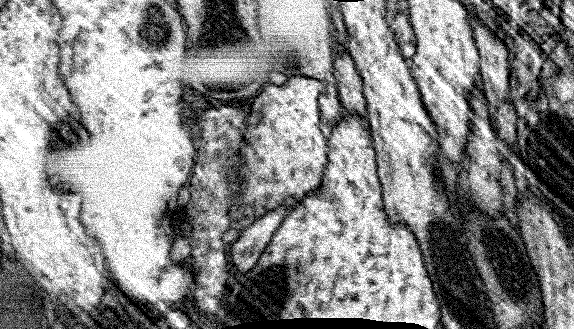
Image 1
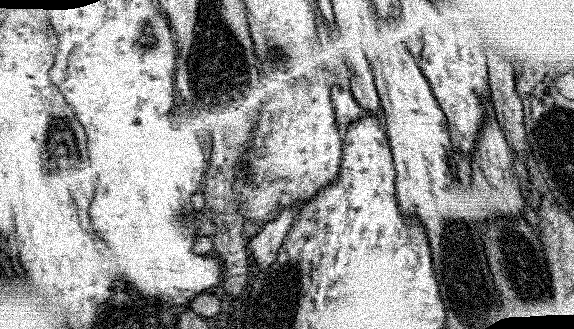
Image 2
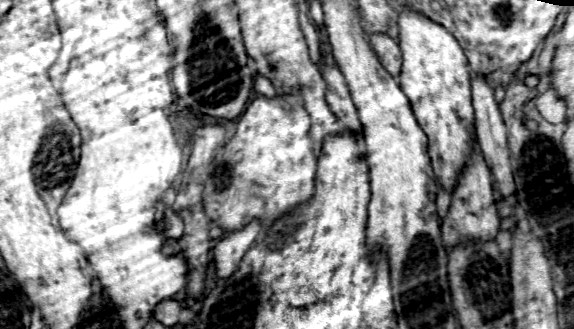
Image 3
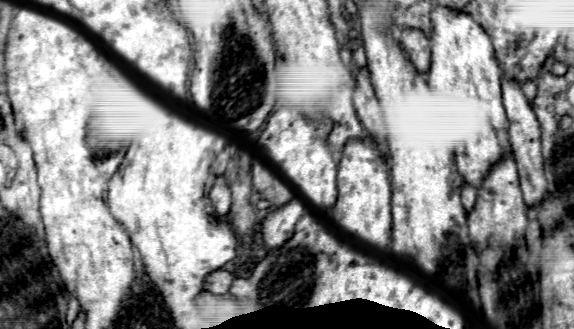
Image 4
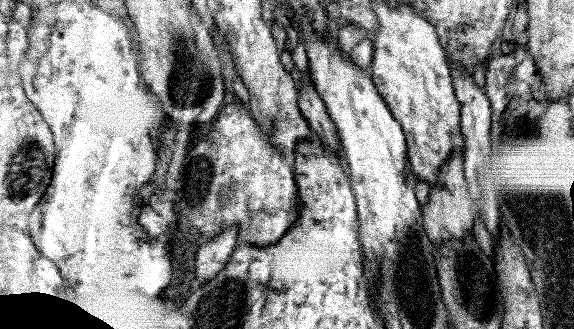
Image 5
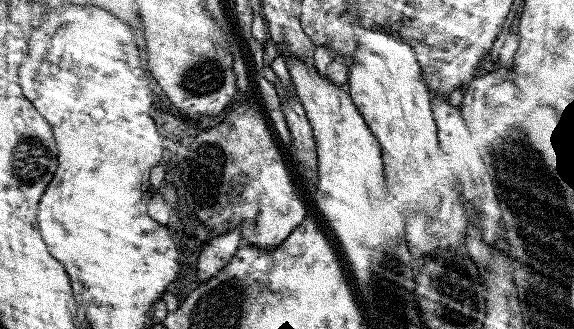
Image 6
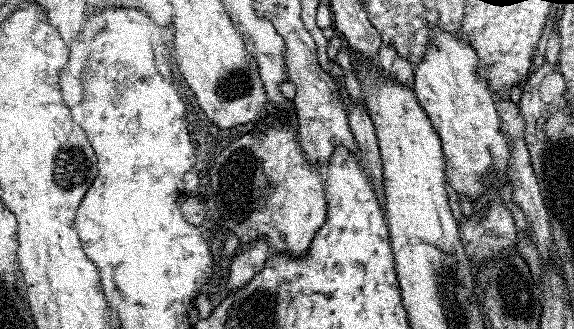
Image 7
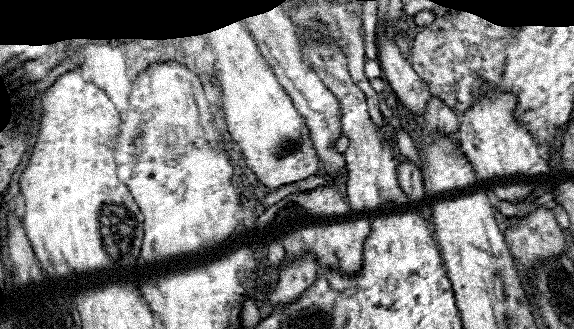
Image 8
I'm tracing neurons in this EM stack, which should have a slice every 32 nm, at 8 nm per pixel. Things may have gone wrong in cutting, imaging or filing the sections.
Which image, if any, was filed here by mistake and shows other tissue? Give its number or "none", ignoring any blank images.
none

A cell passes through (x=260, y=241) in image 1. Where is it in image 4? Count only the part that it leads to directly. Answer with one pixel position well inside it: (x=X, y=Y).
(x=279, y=224)

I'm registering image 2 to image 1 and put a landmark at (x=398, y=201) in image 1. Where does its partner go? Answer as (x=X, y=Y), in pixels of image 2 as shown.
(x=411, y=186)

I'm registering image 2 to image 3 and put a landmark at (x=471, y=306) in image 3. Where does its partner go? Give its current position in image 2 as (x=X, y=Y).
(x=514, y=297)

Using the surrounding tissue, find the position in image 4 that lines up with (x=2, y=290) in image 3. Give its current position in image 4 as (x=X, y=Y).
(x=40, y=273)

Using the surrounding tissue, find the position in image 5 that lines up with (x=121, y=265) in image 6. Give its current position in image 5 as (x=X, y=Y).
(x=114, y=267)

